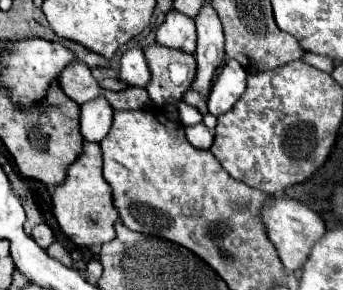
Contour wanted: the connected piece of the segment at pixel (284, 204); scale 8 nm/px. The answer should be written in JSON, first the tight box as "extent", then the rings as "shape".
{"extent":[261,195,325,271],"shape":[[[269,195],[261,211],[261,221],[267,227],[269,241],[275,245],[279,259],[287,271],[301,269],[307,255],[311,253],[311,247],[325,235],[323,219],[315,211],[311,211],[305,203],[285,197],[285,195]]]}

